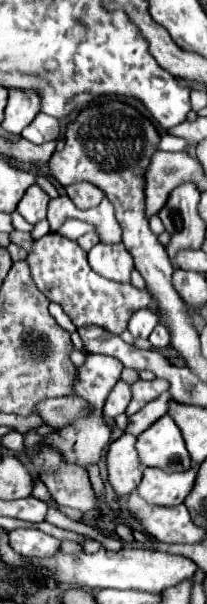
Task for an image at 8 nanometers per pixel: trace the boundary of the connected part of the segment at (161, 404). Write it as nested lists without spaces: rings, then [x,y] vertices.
[[[164,393],[158,399],[150,401],[146,407],[142,407],[136,415],[128,417],[128,429],[124,433],[132,433],[134,437],[144,433],[154,421],[158,421],[162,415],[166,415],[168,401],[170,401],[170,393]]]

